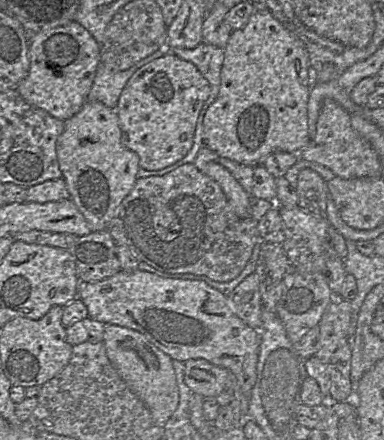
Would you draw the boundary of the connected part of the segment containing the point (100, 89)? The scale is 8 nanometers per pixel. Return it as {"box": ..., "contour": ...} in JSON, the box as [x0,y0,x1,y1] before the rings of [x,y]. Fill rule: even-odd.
{"box":[87,63,138,109],"contour":[[[99,63],[87,101],[101,102],[106,107],[115,109],[128,80],[138,70],[138,63],[120,72],[113,72]]]}

